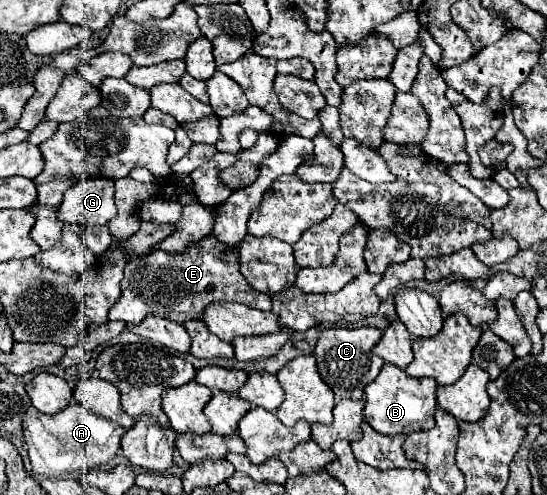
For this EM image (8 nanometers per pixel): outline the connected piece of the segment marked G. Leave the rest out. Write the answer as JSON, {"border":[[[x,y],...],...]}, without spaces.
{"border":[[[108,178],[84,180],[72,186],[60,204],[58,218],[80,226],[106,226],[114,216],[114,182]]]}

